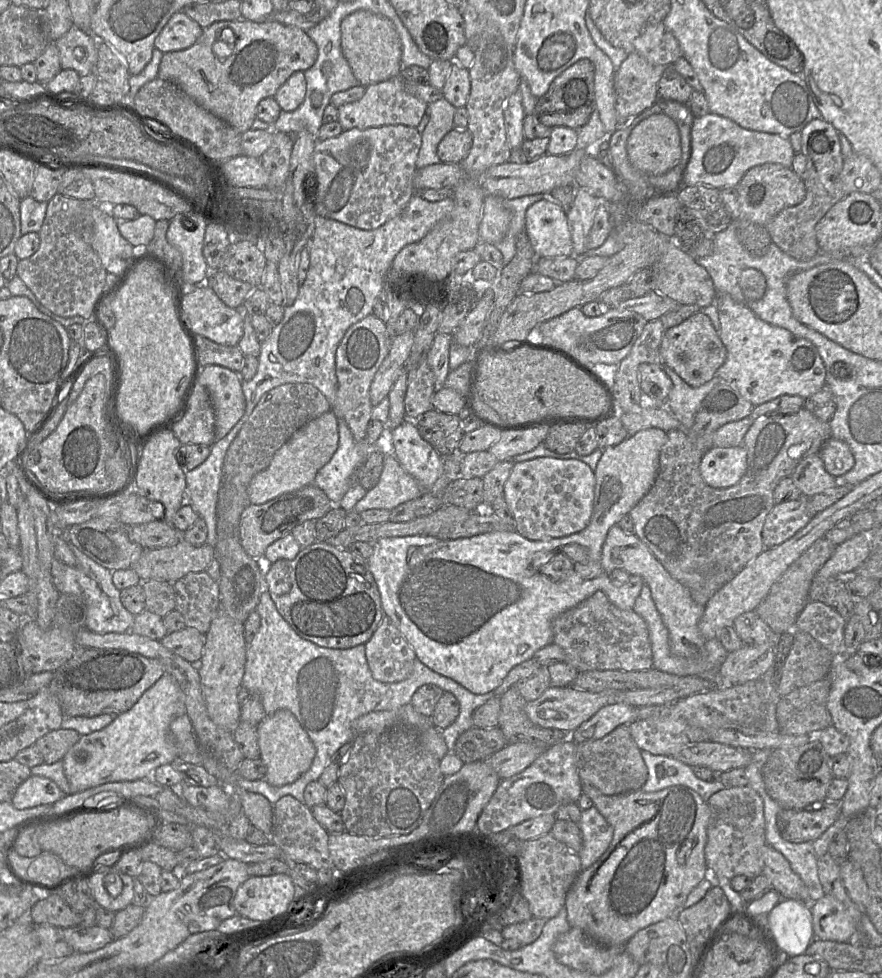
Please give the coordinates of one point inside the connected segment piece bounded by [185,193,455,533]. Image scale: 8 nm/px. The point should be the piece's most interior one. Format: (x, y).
(348, 269)

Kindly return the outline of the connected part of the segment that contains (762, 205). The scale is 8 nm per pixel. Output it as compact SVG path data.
M762 164L748 170L736 186L741 216L765 226L782 210L800 204L806 196L804 181L792 168L780 164Z

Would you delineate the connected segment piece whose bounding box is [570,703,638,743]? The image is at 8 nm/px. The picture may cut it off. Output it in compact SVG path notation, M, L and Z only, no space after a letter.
M616 703L600 708L590 719L571 734L575 743L603 738L621 724L630 724L637 719L637 707Z

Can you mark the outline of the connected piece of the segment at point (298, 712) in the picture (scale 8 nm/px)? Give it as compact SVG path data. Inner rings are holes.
M268 590L263 591L255 609L260 615L260 627L252 641L246 644L245 672L242 687L250 694L258 693L266 715L279 709L287 709L294 714L315 745L316 754L309 770L295 782L275 787L265 779L247 780L238 772L237 785L247 791L258 793L273 805L283 796L291 795L305 803L304 790L313 781L319 780L322 772L334 754L355 735L352 722L362 715L374 711L394 710L411 703L413 694L425 684L434 684L446 692L451 692L458 700L460 712L456 720L442 730L449 752L454 752L457 738L474 727L473 712L495 697L494 691L474 694L451 678L440 675L425 666L417 657L408 678L395 683L383 683L373 678L369 669L365 644L349 649L331 649L318 646L300 637L278 612Z

